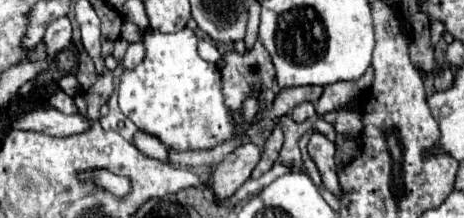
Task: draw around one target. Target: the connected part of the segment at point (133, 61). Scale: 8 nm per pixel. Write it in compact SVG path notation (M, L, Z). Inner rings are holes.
M142 43L128 45L128 51L126 51L124 59L122 59L124 69L134 69L142 61L142 57L144 57L144 45Z

